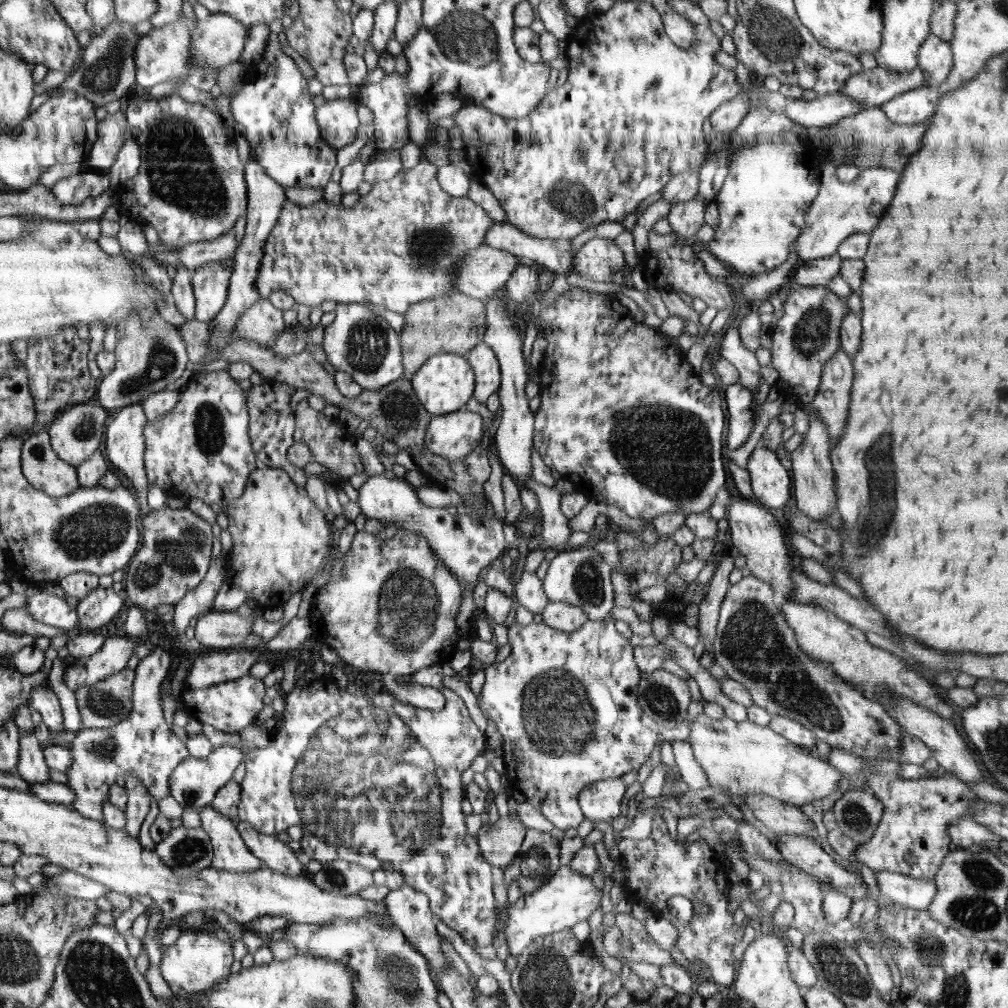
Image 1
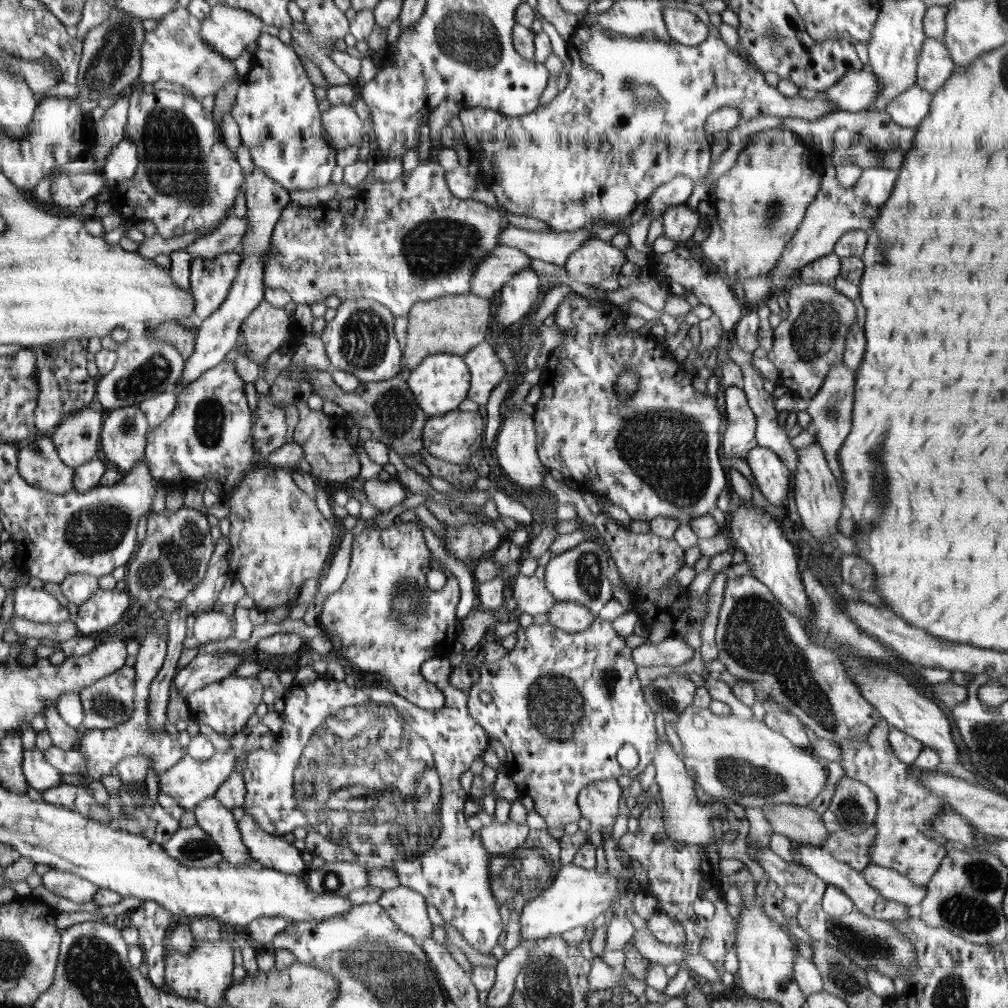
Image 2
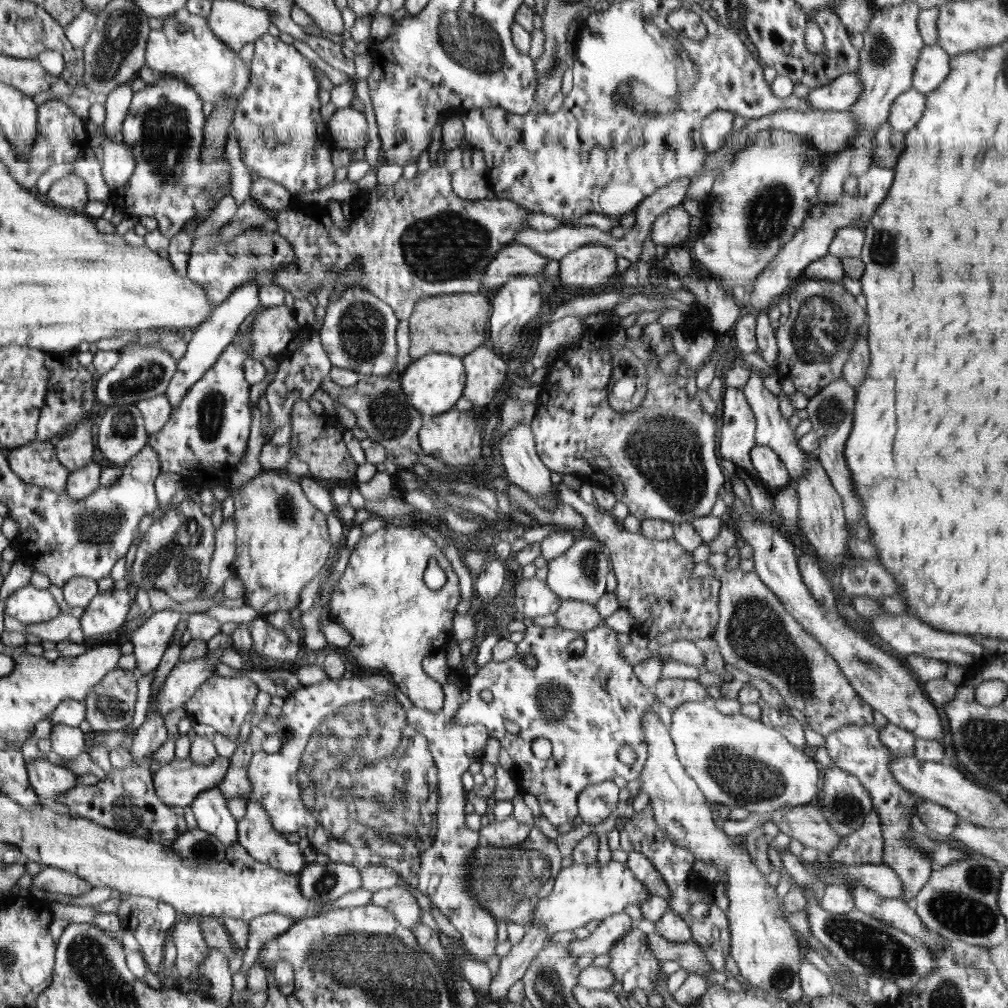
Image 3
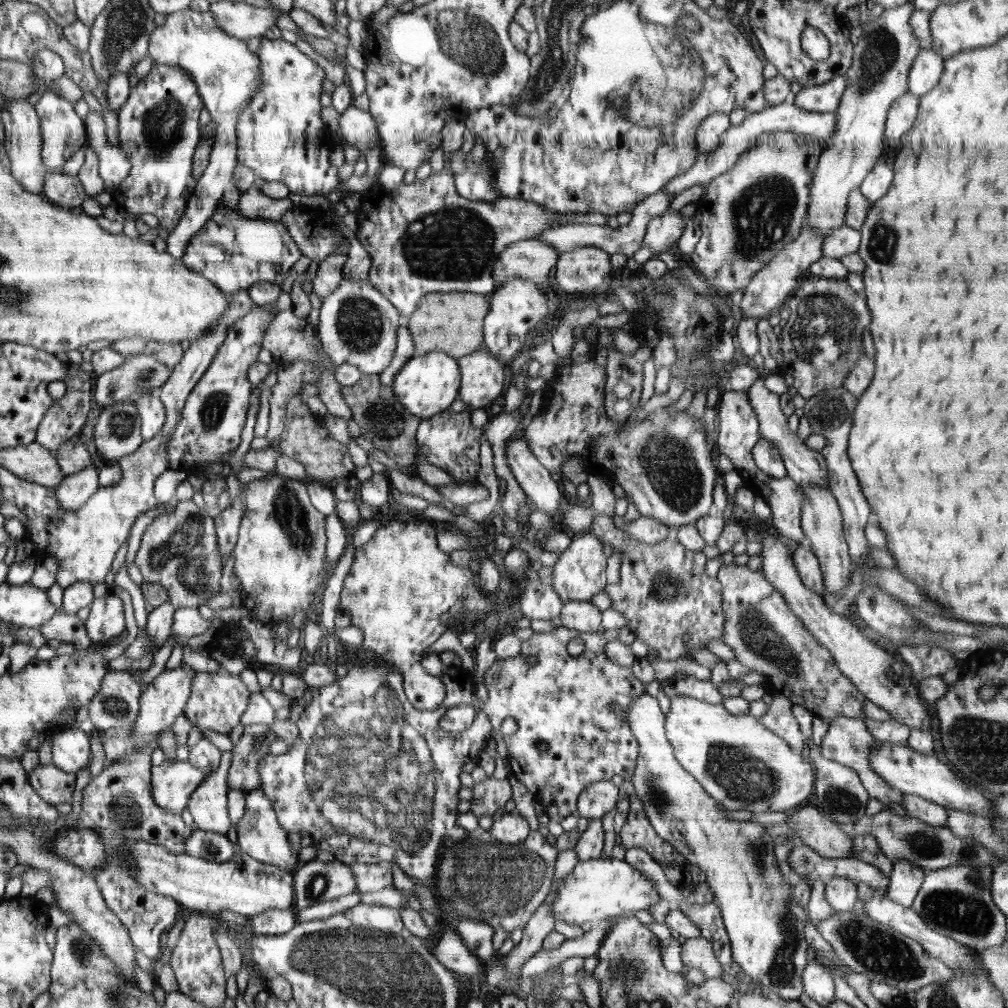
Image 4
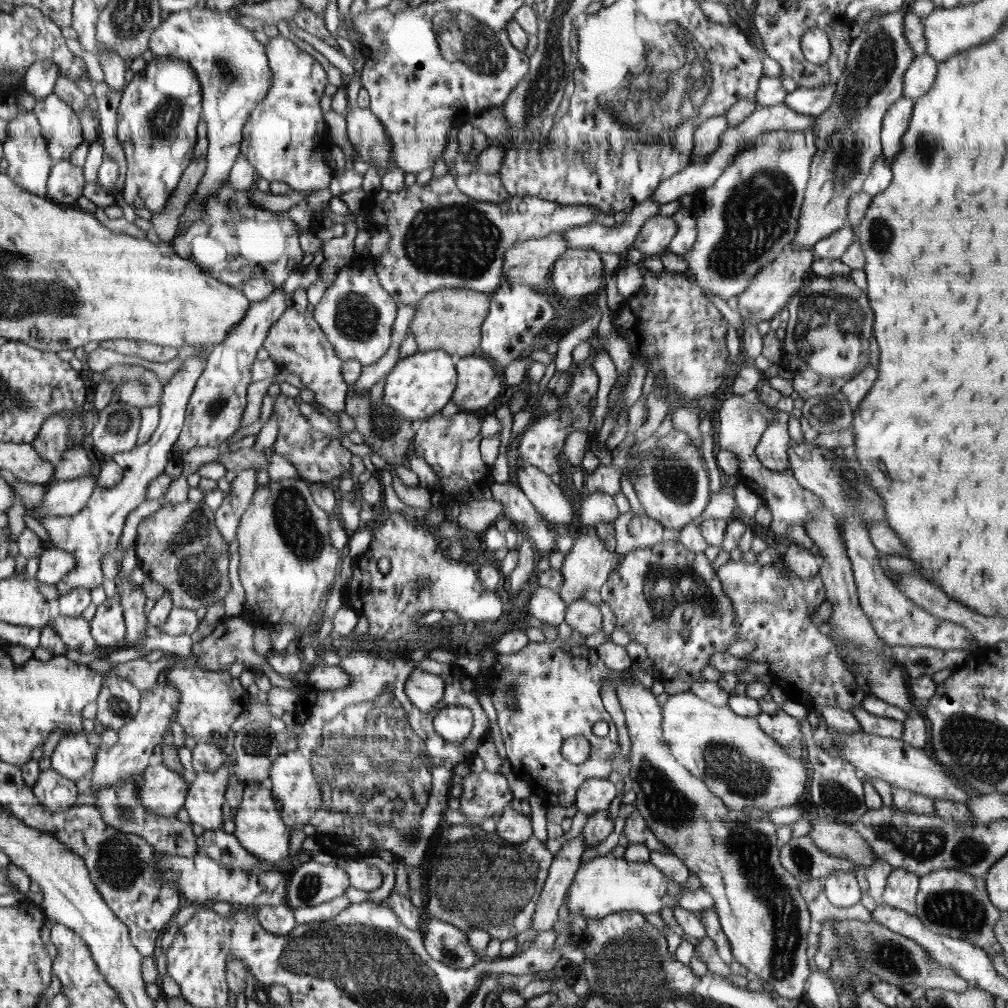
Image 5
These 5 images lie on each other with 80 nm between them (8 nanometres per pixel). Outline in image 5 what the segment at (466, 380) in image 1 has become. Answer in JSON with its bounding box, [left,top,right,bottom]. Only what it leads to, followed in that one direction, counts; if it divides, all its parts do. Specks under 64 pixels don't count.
[382,350,458,422]

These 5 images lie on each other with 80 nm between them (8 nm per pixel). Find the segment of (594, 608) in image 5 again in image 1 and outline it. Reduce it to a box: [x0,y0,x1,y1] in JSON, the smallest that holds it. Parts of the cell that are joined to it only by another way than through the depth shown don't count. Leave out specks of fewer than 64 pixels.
[540,601,589,633]

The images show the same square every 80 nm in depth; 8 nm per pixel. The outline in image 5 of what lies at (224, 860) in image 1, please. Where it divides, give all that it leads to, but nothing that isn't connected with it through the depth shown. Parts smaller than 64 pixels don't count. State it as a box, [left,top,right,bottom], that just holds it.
[187,765,229,831]

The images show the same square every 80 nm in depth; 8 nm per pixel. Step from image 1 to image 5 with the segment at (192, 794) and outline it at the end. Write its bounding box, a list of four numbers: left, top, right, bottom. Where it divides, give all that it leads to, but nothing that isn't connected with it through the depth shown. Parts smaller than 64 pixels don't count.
[138,763,192,817]

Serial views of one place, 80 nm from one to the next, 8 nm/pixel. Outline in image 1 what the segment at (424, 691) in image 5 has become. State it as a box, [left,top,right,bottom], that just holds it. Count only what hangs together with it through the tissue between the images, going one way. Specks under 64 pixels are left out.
[308,530,460,711]

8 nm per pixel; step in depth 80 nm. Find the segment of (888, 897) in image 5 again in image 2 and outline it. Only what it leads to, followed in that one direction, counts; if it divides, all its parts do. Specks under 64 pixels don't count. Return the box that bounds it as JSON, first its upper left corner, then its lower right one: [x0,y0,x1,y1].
[840,719,950,886]

